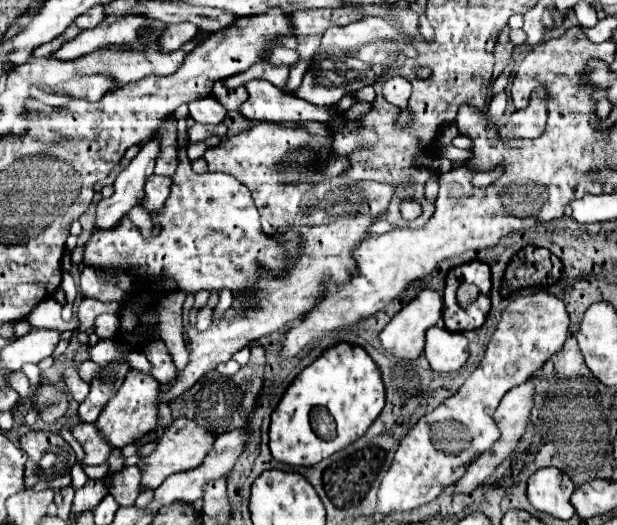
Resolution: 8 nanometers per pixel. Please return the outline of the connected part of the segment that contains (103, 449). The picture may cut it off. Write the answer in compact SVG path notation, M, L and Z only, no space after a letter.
M78 423L72 429L72 433L86 451L86 457L82 459L82 463L86 465L102 465L114 451L110 441L100 433L100 429L94 423Z

